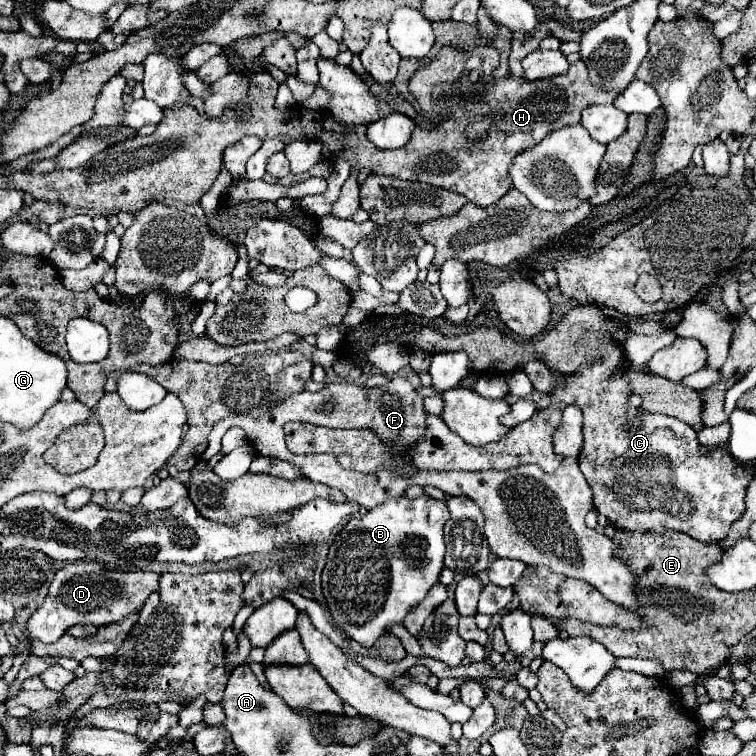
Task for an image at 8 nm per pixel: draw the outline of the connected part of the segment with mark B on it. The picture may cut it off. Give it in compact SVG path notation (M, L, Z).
M428 495L418 499L396 497L378 505L376 509L370 509L360 519L350 519L336 535L322 571L322 593L332 613L334 625L338 625L350 639L358 641L366 649L374 647L392 625L402 625L406 613L410 613L410 609L414 609L426 597L432 585L438 583L440 571L444 569L446 551L442 527L448 519L450 513L446 503Z

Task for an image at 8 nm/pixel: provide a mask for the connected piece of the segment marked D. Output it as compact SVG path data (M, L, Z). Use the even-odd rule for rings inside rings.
M70 563L64 569L56 571L50 591L32 617L26 623L28 639L38 639L42 643L56 643L68 627L76 623L90 623L94 627L116 623L128 617L134 611L140 611L146 597L158 589L158 573L122 573L122 571L106 571L98 567L98 563Z

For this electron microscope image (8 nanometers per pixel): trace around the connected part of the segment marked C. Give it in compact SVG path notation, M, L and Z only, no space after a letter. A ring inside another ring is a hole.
M610 341L610 343L604 343L604 345L602 345L602 351L606 351L606 357L604 357L602 361L598 361L598 363L594 363L594 365L584 365L584 367L582 367L576 375L572 375L570 379L558 379L558 377L554 377L552 371L550 371L544 363L532 363L532 361L528 361L528 363L524 365L524 373L530 377L530 381L532 381L532 385L534 385L536 391L542 391L542 393L548 393L548 391L550 391L550 393L554 393L560 401L572 403L572 405L576 405L576 407L582 409L582 417L584 417L584 423L582 423L584 445L582 445L582 451L580 451L578 461L580 461L580 471L584 473L588 485L592 487L592 493L594 493L594 507L596 507L614 527L618 527L618 529L640 531L640 533L646 533L646 531L662 533L662 529L664 529L664 531L672 529L672 531L688 533L690 537L694 537L696 541L702 541L702 543L718 543L718 541L722 541L722 539L726 537L726 533L730 531L732 523L734 523L734 521L744 513L744 509L746 509L746 507L744 507L744 497L746 497L746 489L748 489L748 485L750 485L750 481L752 481L750 465L742 465L740 461L734 461L734 459L730 457L730 451L726 449L726 445L720 445L720 447L708 449L708 451L702 449L702 445L700 445L698 439L696 439L696 431L694 431L690 425L686 425L684 421L678 421L678 419L666 417L666 415L658 415L658 413L646 413L646 411L640 411L640 409L636 411L636 409L626 407L626 401L628 401L628 397L630 397L630 389L628 389L628 383L626 383L626 377L624 377L624 373L626 373L626 369L628 369L628 361L624 359L622 349L618 349L612 341Z

